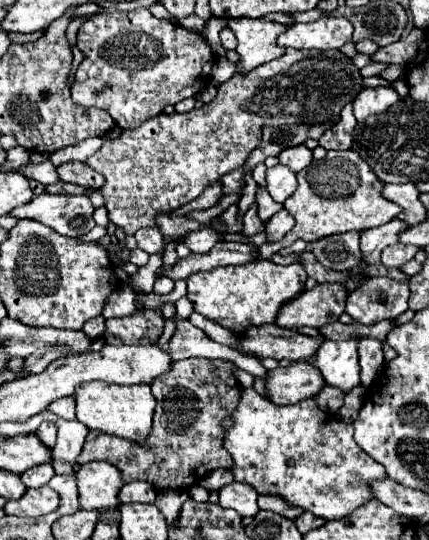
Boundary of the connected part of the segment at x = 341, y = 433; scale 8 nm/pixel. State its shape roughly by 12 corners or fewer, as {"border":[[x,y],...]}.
{"border":[[246,388],[224,430],[234,480],[326,520],[386,478],[314,398]]}

